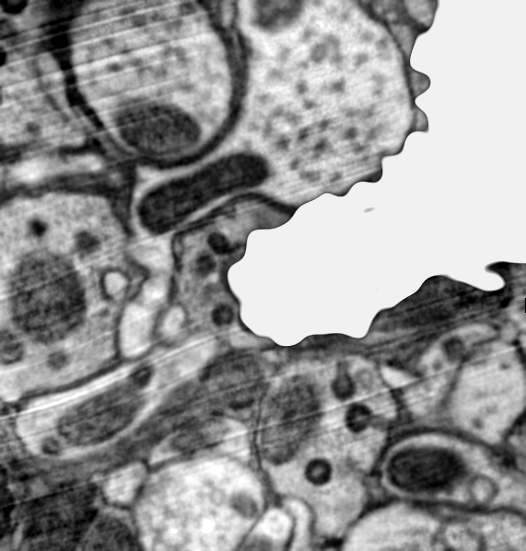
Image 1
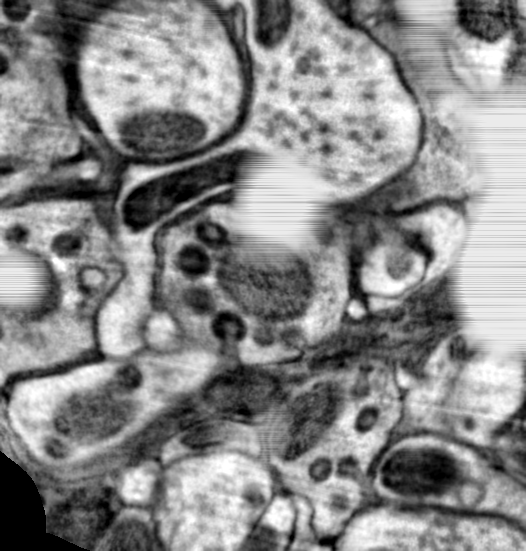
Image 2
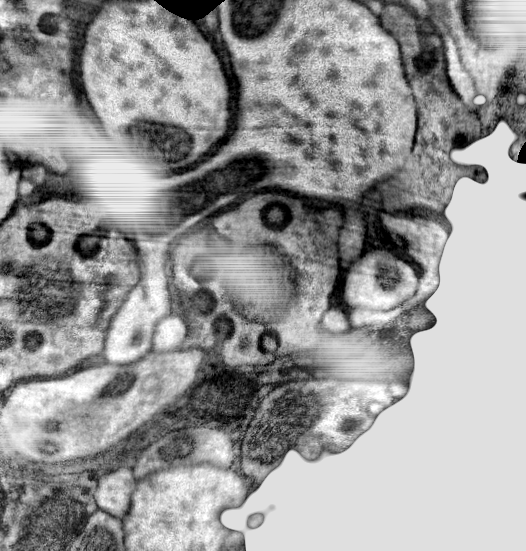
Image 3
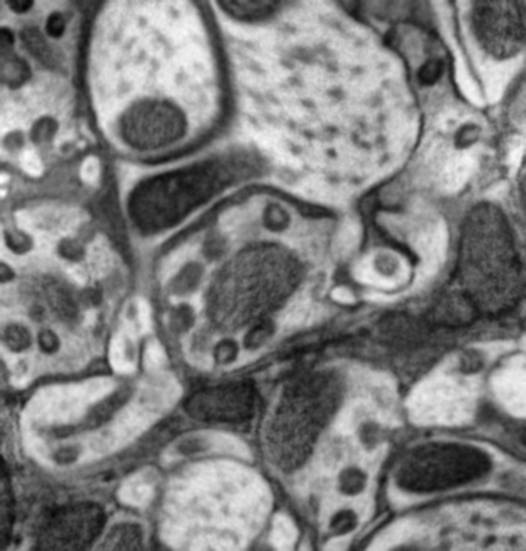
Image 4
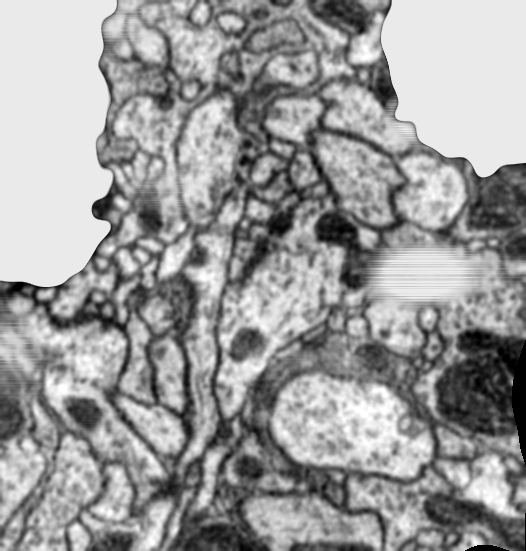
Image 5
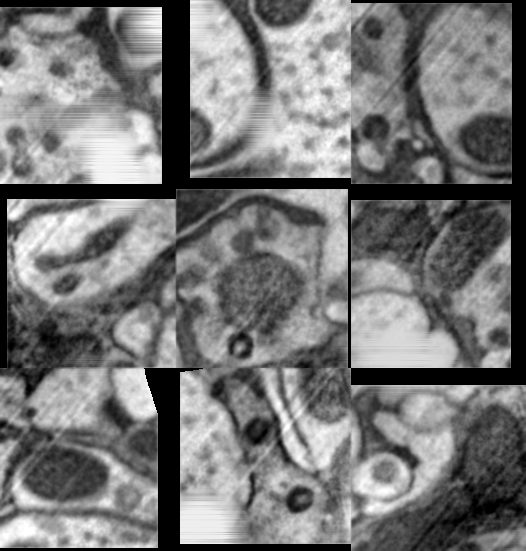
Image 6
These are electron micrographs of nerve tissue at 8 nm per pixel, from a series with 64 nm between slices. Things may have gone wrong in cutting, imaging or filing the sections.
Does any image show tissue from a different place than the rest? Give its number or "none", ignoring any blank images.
5

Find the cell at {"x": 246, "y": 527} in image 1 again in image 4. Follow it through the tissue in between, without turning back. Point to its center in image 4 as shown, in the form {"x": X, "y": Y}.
{"x": 212, "y": 506}

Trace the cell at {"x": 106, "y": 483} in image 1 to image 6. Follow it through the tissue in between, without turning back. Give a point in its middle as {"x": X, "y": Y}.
{"x": 136, "y": 331}

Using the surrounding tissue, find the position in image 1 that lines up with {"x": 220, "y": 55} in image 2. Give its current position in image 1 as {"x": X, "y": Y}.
{"x": 200, "y": 40}

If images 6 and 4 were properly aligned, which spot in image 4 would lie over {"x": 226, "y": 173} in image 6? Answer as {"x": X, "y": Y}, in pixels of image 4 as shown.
{"x": 209, "y": 164}

